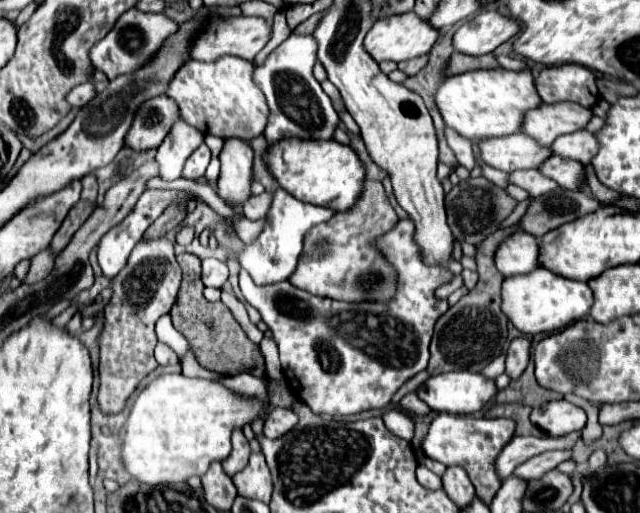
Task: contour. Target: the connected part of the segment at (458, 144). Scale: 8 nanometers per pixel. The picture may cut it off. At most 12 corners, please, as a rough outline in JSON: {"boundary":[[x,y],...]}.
{"boundary":[[446,127],[448,147],[458,163],[468,171],[476,161],[470,141]]}

